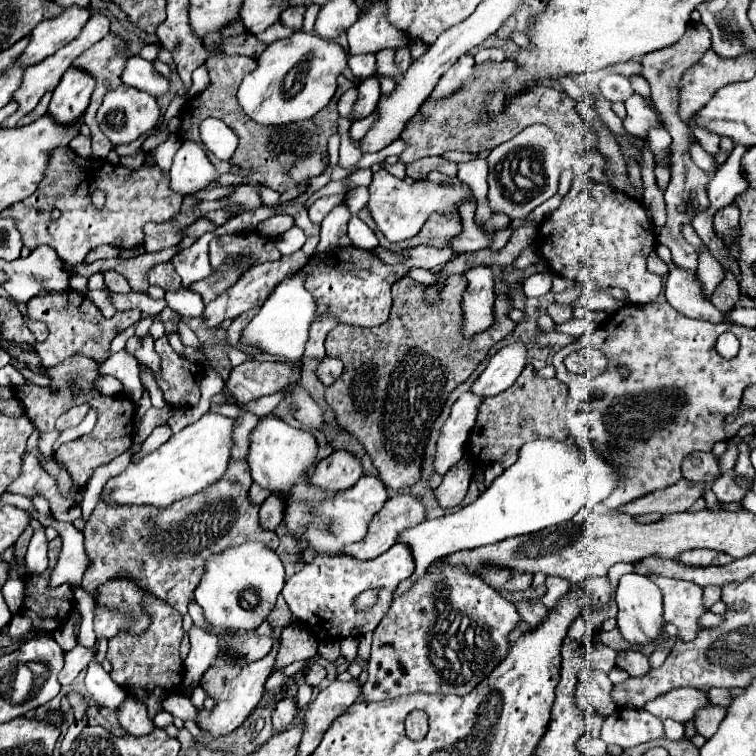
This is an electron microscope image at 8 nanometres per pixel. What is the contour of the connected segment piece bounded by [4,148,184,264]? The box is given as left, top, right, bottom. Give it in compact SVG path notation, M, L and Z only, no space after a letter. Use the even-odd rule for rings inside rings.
M58 148L50 156L46 178L40 182L38 190L26 200L8 206L4 216L16 220L22 242L30 250L48 244L68 264L82 264L86 254L102 244L124 250L140 246L148 222L168 222L168 218L174 218L180 212L184 196L170 190L168 176L168 172L162 172L158 164L150 164L148 160L138 170L128 170L120 164L110 164L108 160L90 158L90 168L86 168L86 160L70 148ZM96 188L106 190L106 204L100 210L90 202L90 194ZM54 208L62 210L62 216L50 222L50 210Z

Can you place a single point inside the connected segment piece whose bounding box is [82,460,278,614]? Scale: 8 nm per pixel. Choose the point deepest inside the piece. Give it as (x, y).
(165, 549)

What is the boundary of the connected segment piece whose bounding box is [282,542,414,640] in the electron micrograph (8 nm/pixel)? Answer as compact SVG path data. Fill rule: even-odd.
M402 542L394 544L388 552L380 554L372 560L358 560L354 556L336 556L336 558L324 558L316 556L312 562L308 562L298 574L290 576L282 588L282 596L288 602L290 610L294 612L294 622L308 626L318 640L330 638L360 638L366 632L372 632L392 602L392 592L414 572L414 558L410 558L410 550L402 546ZM370 588L380 588L378 602L366 610L356 612L354 598Z

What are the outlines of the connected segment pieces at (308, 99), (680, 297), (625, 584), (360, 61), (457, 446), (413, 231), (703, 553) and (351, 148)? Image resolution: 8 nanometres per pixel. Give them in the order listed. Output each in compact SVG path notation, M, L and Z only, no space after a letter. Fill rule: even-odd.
M294 32L290 38L272 42L258 58L258 68L250 72L238 90L238 102L246 110L246 114L260 124L284 124L284 122L296 122L314 116L318 110L322 110L332 96L336 94L338 76L342 76L344 68L348 68L348 50L342 48L336 42L328 42L324 38L318 38L318 34L308 32ZM300 62L308 62L308 74L304 88L288 98L284 92L284 78L286 74Z
M659 244L655 249L658 256L668 265L669 274L666 280L666 300L686 316L704 318L710 322L724 322L724 314L706 298L704 284L696 274L682 270L670 259L670 250L667 246Z
M630 572L624 574L620 578L618 590L616 590L616 604L618 604L618 628L622 632L622 636L632 642L632 644L646 644L652 642L662 626L664 626L664 618L662 618L662 592L658 590L658 586L642 574Z
M360 54L350 56L350 70L358 78L372 76L376 72L376 54Z
M462 394L454 406L452 414L446 420L442 428L442 436L438 440L438 450L436 450L436 472L444 476L466 452L466 442L470 436L470 430L476 424L478 418L478 408L484 398L478 398L478 394Z
M378 170L372 176L372 182L368 186L370 200L368 200L368 210L378 226L378 230L390 240L390 242L400 242L406 238L416 236L422 230L422 224L430 218L430 214L458 214L458 208L472 200L472 190L468 184L462 182L430 182L426 178L414 180L408 184L402 178L392 176L388 170Z
M702 548L702 550L686 550L678 556L678 560L688 566L724 566L724 564L730 564L734 558L718 550Z
M340 118L340 134L342 134L342 144L340 144L338 166L346 168L350 172L356 172L358 162L362 158L362 150L358 150L352 142L348 142L348 120L346 118Z

